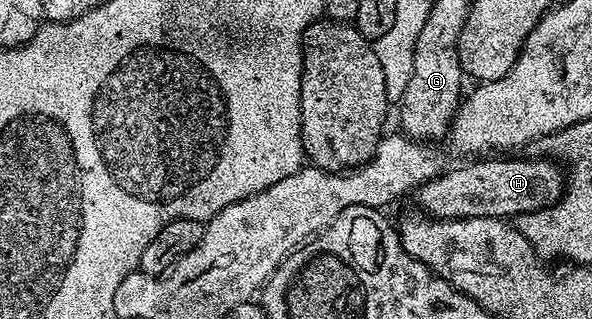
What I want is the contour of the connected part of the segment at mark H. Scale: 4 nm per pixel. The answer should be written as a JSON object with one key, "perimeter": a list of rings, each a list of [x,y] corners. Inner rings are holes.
{"perimeter":[[[478,157],[467,162],[467,167],[443,170],[438,178],[417,188],[419,205],[427,216],[435,219],[506,219],[551,207],[561,199],[564,171],[559,164],[545,157],[510,158],[514,157]]]}

